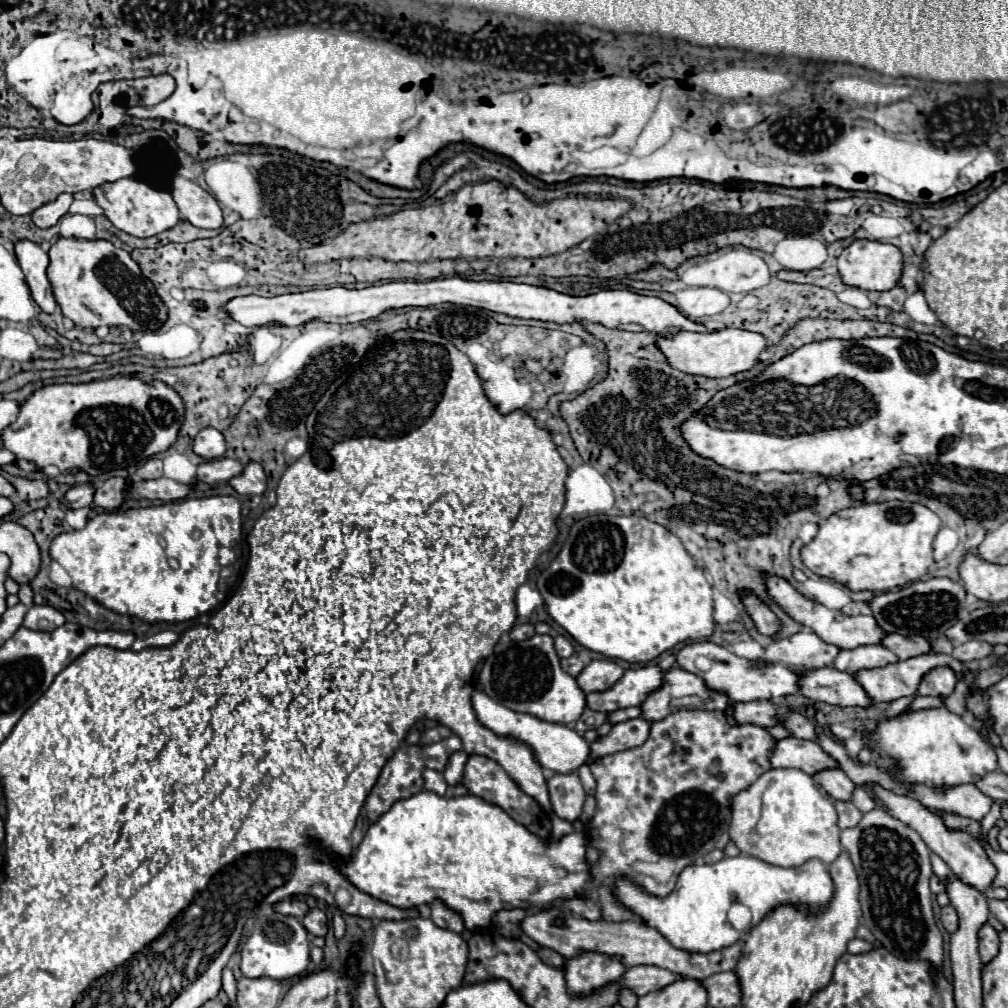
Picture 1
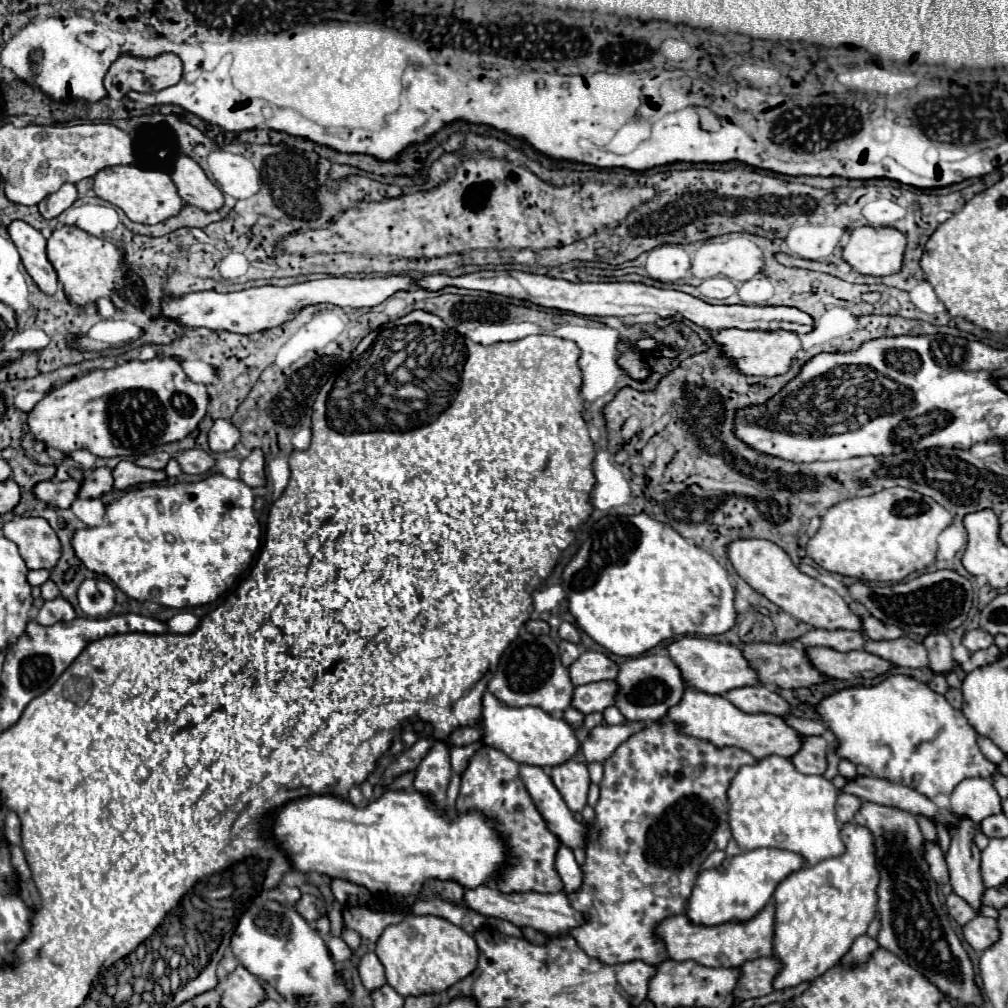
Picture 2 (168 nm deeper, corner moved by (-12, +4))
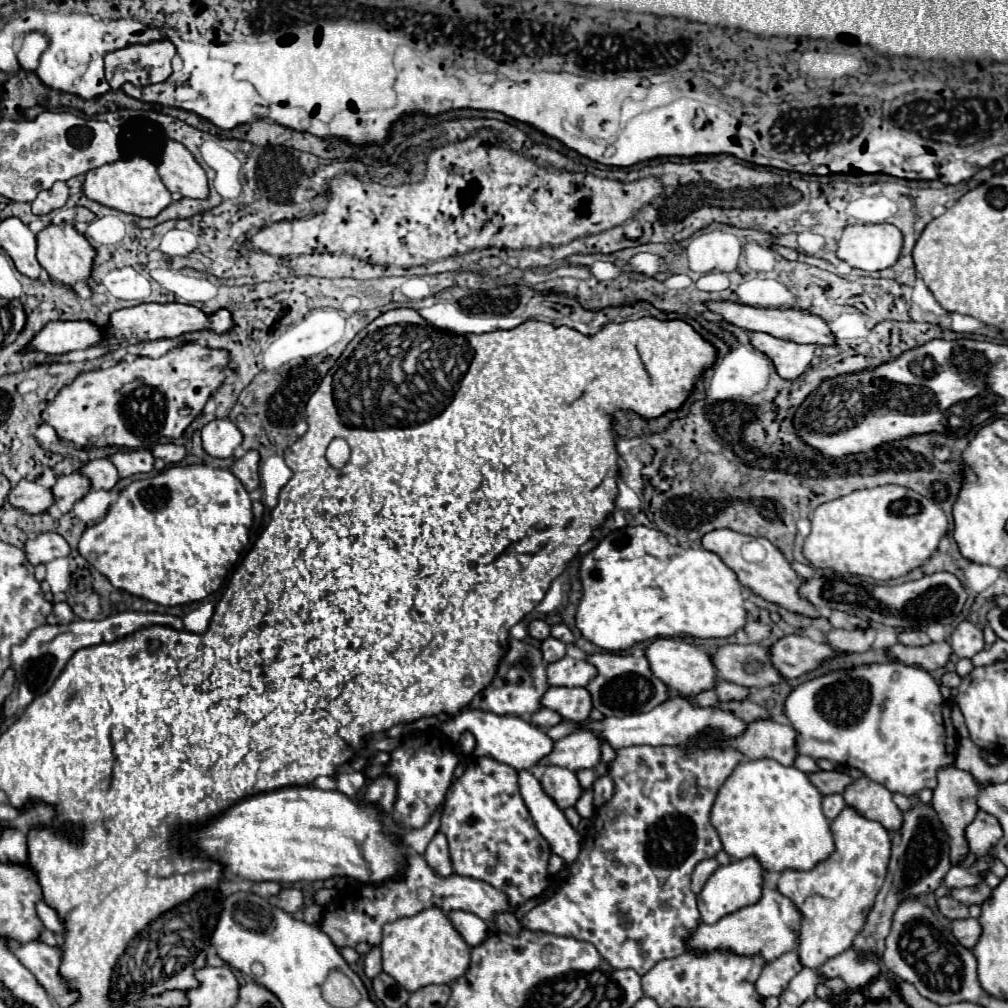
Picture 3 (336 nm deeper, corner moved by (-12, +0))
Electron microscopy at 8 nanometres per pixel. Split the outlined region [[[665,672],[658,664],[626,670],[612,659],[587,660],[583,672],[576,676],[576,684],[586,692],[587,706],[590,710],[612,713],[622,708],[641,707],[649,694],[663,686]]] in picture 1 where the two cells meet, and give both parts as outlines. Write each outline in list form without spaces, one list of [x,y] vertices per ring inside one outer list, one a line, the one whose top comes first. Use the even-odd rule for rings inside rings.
[[[612,659],[587,660],[583,672],[576,676],[576,684],[586,693],[604,692],[604,689],[615,685],[624,676],[624,672],[626,669]]]
[[[658,664],[628,669],[611,688],[604,689],[604,692],[586,693],[587,706],[590,710],[609,713],[641,707],[649,694],[663,686],[665,672]]]

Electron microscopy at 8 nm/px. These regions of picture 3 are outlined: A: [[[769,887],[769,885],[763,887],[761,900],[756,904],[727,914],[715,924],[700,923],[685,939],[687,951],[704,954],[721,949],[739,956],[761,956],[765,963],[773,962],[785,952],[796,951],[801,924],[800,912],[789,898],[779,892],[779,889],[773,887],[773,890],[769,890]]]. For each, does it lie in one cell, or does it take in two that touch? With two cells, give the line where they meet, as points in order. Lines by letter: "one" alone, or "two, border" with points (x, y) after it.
A: one

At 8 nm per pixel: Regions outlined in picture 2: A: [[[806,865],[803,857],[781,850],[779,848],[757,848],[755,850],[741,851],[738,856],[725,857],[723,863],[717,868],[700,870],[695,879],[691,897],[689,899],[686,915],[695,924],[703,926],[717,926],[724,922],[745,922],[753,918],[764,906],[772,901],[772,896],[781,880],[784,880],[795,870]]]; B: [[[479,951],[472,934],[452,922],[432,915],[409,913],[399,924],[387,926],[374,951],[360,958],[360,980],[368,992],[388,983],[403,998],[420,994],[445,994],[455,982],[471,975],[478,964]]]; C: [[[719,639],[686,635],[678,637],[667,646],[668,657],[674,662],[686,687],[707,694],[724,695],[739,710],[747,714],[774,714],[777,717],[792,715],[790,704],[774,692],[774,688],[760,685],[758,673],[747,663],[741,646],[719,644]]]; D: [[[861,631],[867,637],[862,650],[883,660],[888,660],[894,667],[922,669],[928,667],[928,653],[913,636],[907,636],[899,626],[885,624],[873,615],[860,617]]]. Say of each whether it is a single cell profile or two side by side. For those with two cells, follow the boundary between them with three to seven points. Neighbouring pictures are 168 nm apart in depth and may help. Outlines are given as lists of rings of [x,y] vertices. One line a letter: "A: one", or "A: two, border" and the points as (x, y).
A: one
B: two, border (374, 951), (384, 968), (387, 982)
C: two, border (759, 685), (750, 684), (732, 687), (724, 695)
D: two, border (906, 636), (894, 639), (867, 639)

